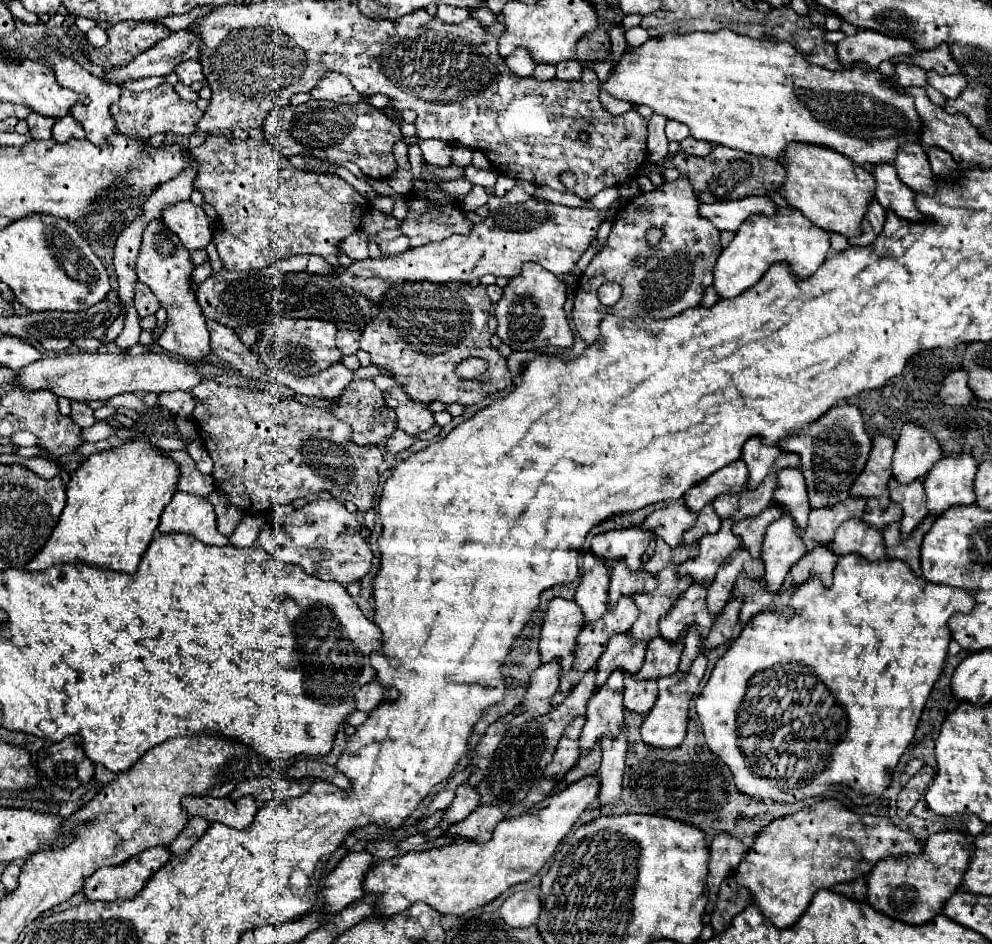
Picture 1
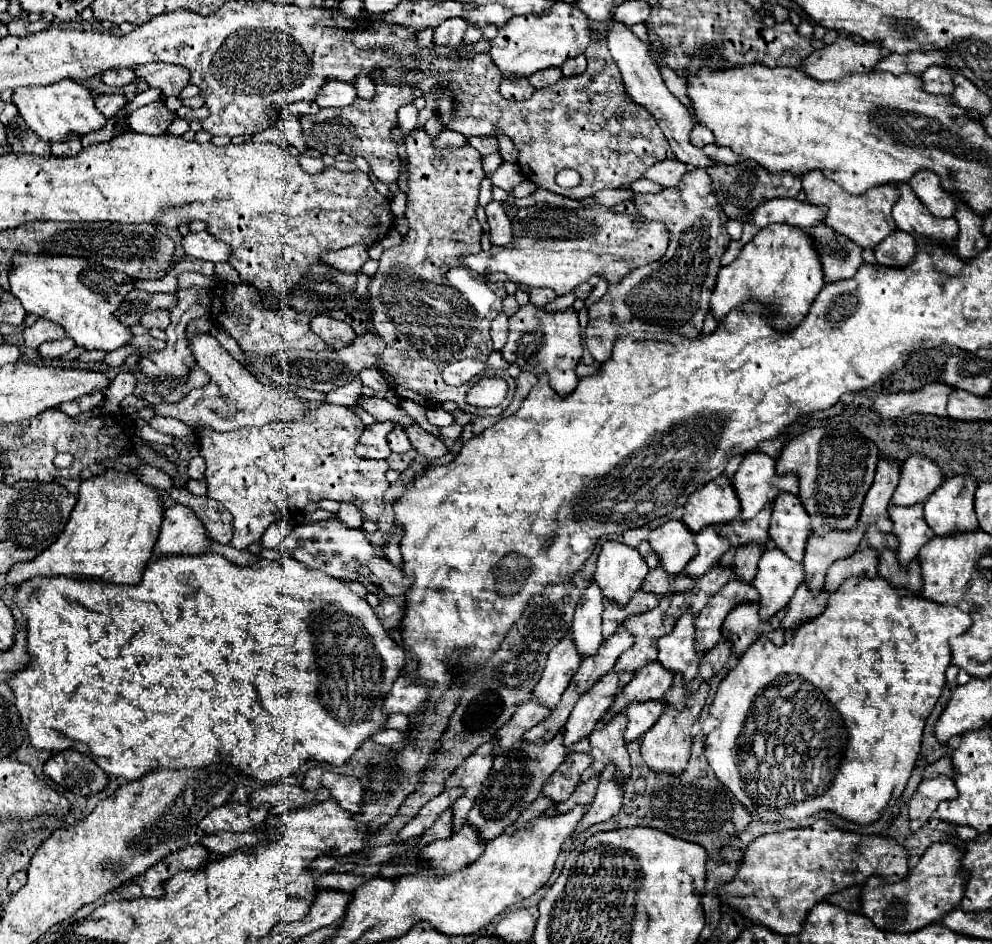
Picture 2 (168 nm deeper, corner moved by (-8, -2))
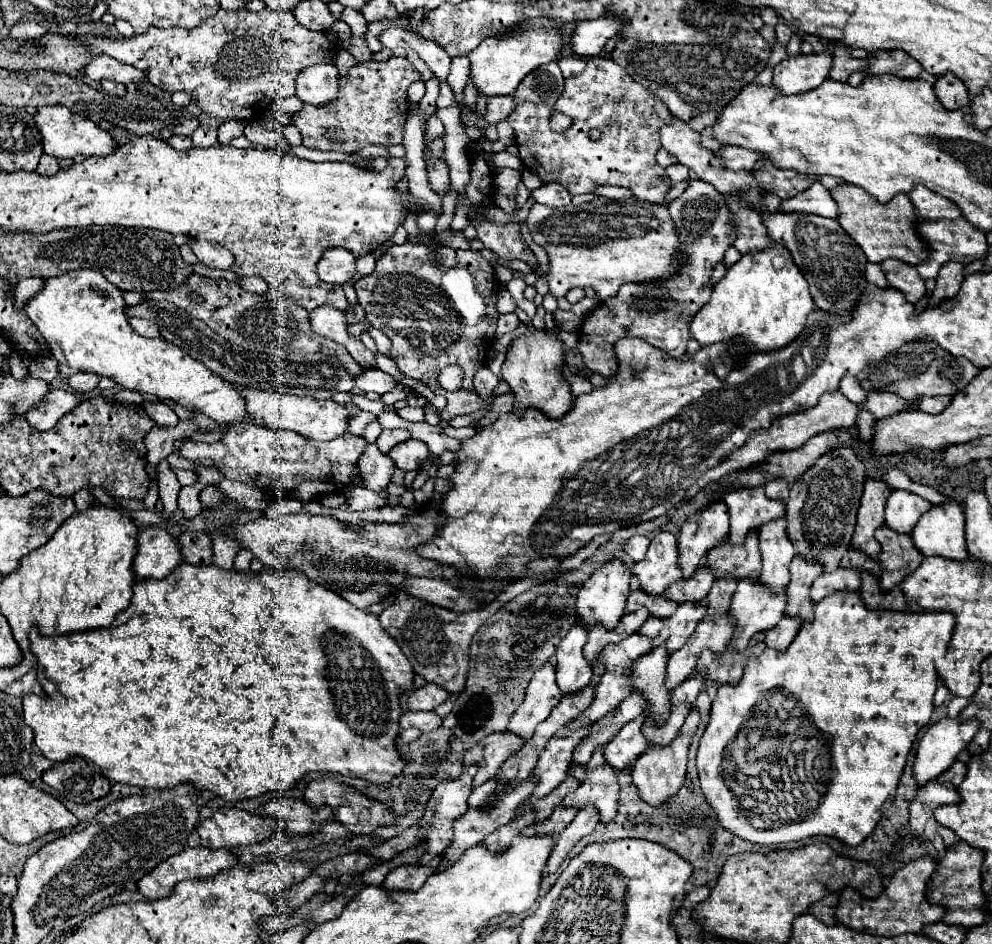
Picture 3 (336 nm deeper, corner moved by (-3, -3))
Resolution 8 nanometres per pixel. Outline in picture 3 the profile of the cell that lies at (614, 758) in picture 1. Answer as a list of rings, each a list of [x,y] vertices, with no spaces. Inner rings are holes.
[[[583,808],[581,812],[577,812],[575,820],[571,822],[571,826],[567,826],[567,830],[563,830],[563,834],[557,838],[549,860],[545,864],[545,874],[555,874],[561,866],[561,862],[567,858],[567,854],[571,852],[571,848],[587,834],[593,834],[595,826],[599,824],[599,816],[595,814],[595,808]]]

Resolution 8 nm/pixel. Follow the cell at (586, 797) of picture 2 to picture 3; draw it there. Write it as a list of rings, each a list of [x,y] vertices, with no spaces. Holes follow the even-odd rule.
[[[557,806],[555,812],[553,812],[547,820],[525,828],[521,834],[523,834],[523,836],[553,836],[553,838],[555,838],[555,836],[559,836],[559,834],[573,822],[575,814],[577,814],[577,810]]]

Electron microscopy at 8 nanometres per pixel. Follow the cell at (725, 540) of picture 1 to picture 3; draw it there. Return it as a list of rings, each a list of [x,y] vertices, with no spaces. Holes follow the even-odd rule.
[[[685,602],[677,608],[677,612],[671,618],[655,620],[649,618],[637,634],[653,638],[655,646],[665,644],[667,654],[677,652],[683,648],[683,644],[689,640],[689,636],[695,632],[695,626],[703,620],[703,606],[695,606],[693,602]]]

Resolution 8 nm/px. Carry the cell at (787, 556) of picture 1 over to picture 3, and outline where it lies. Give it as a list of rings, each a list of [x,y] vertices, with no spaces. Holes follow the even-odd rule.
[[[739,582],[729,606],[729,614],[735,620],[729,648],[745,650],[753,634],[775,628],[783,616],[783,606],[785,592],[767,594],[761,582],[755,582],[755,586],[751,582]]]

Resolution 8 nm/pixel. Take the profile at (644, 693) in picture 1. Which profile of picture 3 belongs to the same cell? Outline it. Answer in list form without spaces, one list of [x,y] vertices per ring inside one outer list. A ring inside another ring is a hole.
[[[635,718],[635,722],[629,722],[619,730],[619,734],[603,748],[603,756],[607,764],[613,770],[627,770],[631,764],[647,750],[647,740],[641,734],[643,718]]]

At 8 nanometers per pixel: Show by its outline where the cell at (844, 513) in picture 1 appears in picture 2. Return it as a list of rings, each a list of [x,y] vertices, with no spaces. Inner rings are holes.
[[[858,523],[858,527],[848,531],[834,529],[826,535],[810,535],[804,555],[804,581],[808,583],[808,587],[812,587],[812,591],[820,591],[824,587],[826,571],[836,559],[848,557],[856,551],[860,539],[864,537],[864,531],[866,527]]]

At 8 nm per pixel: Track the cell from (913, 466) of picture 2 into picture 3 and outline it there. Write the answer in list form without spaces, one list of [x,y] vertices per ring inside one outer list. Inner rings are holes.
[[[893,490],[885,506],[885,524],[897,534],[911,534],[919,518],[931,508],[927,500],[905,490]]]

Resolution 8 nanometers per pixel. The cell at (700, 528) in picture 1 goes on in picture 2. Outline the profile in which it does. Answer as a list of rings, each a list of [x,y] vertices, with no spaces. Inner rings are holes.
[[[708,525],[696,533],[696,543],[698,543],[698,555],[684,569],[692,577],[700,577],[702,573],[706,573],[716,561],[720,561],[720,557],[730,547],[728,537],[718,535],[712,525]]]

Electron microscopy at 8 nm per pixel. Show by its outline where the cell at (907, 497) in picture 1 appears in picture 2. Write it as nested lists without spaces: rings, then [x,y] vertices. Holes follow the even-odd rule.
[[[922,503],[910,505],[910,507],[900,507],[900,505],[890,505],[888,515],[894,521],[894,533],[900,539],[898,545],[898,559],[900,565],[906,567],[910,559],[914,559],[920,551],[920,547],[932,539],[934,531],[928,527],[924,513],[922,513]]]

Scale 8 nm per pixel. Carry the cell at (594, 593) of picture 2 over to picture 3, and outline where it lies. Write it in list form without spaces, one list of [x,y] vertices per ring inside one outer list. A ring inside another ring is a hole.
[[[575,624],[555,652],[557,686],[563,696],[583,690],[593,676],[591,664],[587,664],[587,660],[583,658],[585,642],[587,642],[587,628]]]

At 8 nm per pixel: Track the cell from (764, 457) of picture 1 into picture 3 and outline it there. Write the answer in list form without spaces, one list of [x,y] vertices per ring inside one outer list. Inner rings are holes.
[[[763,488],[731,490],[723,496],[723,502],[731,516],[731,530],[727,538],[731,544],[743,544],[749,532],[759,530],[771,520],[783,518],[783,502],[771,502],[763,494]]]

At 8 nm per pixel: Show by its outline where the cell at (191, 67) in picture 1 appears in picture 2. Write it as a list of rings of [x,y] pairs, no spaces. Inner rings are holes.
[[[150,63],[136,67],[136,77],[146,79],[150,87],[162,89],[164,97],[178,95],[190,83],[190,71],[182,65],[170,63]]]

